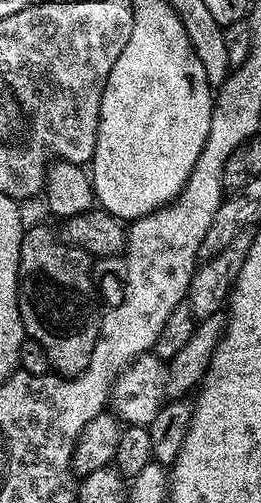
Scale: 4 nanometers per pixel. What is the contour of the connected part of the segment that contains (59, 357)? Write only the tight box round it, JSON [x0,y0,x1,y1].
[18,227,102,376]

